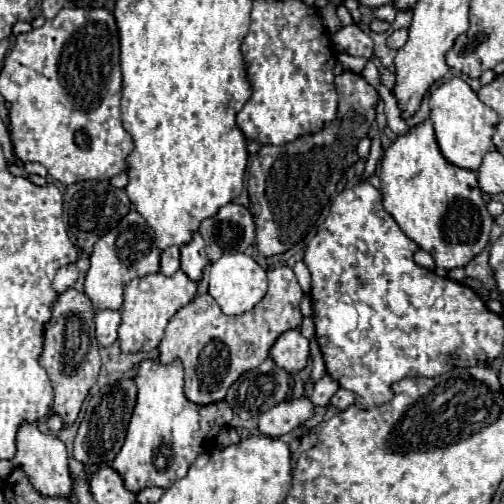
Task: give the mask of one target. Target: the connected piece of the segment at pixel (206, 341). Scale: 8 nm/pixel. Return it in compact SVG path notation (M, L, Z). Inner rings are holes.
M288 266L268 272L268 294L250 310L240 316L226 316L210 294L194 298L188 306L176 312L170 320L160 342L160 362L168 364L176 358L184 364L184 394L194 404L212 404L224 400L226 390L244 372L260 366L274 346L276 338L286 330L300 328L302 288Z

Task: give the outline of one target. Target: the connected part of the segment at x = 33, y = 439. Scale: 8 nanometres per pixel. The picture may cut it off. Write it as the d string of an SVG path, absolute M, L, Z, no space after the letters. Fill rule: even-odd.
M22 422L16 434L16 456L12 464L20 466L28 474L32 486L42 496L70 496L72 480L68 470L68 452L66 452L66 444L58 436L42 434L38 426L30 422Z

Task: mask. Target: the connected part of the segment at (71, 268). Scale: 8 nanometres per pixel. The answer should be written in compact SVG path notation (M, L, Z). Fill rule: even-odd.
M68 264L68 266L64 266L64 268L58 270L52 286L54 286L54 290L56 290L58 294L62 294L64 290L70 290L78 278L80 278L78 268L76 268L74 264Z

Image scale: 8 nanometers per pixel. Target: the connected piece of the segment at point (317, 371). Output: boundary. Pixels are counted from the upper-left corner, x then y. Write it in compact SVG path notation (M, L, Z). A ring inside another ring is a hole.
M312 338L309 342L310 344L310 357L313 361L312 374L310 374L310 380L316 382L322 378L322 374L326 372L324 368L324 360L322 354L320 354L320 347L316 338Z

